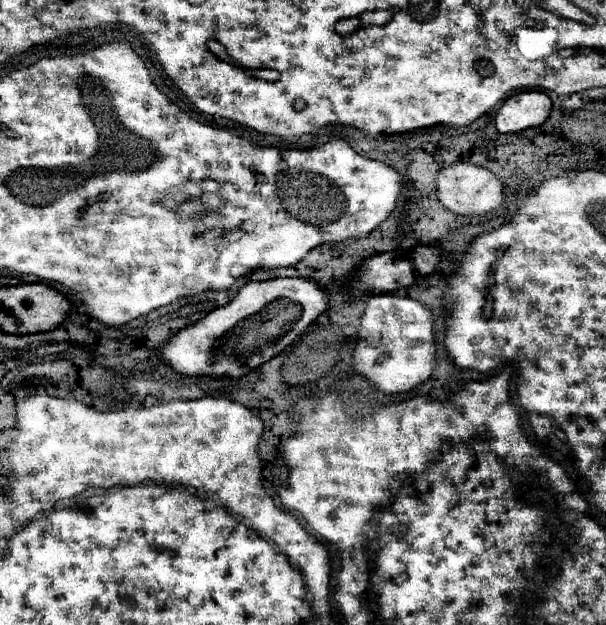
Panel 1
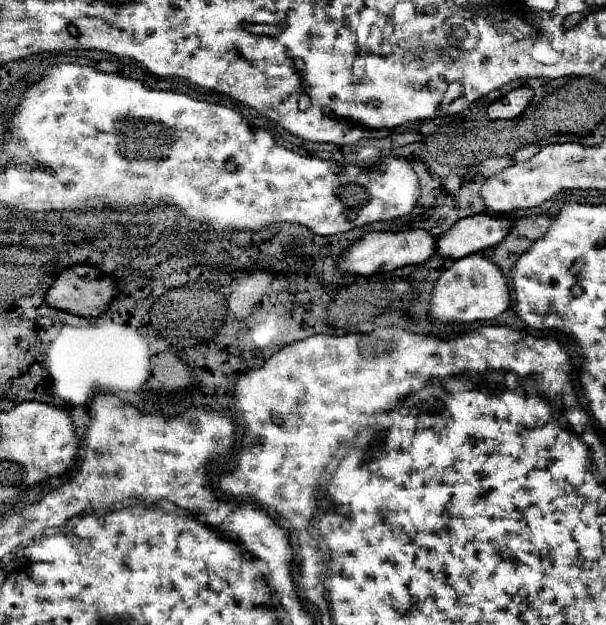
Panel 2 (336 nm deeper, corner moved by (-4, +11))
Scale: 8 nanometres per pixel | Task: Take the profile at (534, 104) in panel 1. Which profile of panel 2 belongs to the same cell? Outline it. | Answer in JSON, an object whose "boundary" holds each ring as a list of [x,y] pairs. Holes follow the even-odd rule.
{"boundary":[[[528,87],[514,89],[514,91],[510,91],[508,95],[500,97],[498,101],[494,101],[488,107],[488,117],[492,121],[496,121],[496,119],[514,119],[528,107],[532,97],[534,97],[534,91],[528,89]]]}

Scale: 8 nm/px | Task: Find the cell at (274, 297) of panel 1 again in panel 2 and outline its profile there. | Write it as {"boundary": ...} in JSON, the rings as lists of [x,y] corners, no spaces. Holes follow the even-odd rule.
{"boundary":[[[406,229],[396,233],[380,231],[380,233],[362,235],[338,261],[338,267],[348,273],[374,275],[374,273],[388,273],[412,263],[424,263],[434,255],[436,255],[436,237],[430,231],[424,231],[424,229]]]}

